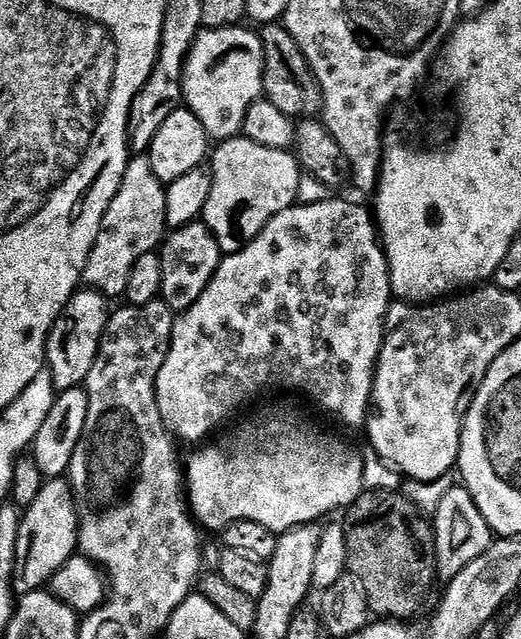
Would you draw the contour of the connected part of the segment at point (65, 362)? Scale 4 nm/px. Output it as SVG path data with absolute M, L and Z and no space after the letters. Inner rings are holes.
M85 287L73 294L67 307L57 316L45 344L45 364L57 391L84 386L97 358L97 348L101 346L110 312L111 305L105 294Z

